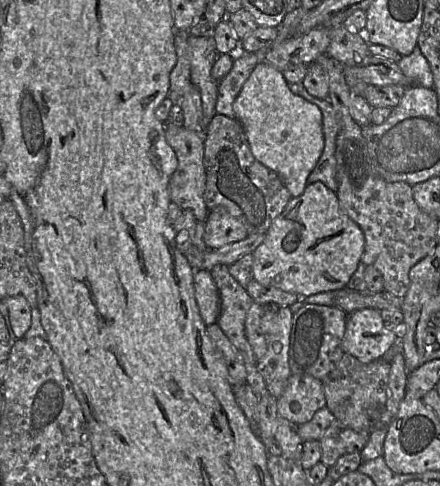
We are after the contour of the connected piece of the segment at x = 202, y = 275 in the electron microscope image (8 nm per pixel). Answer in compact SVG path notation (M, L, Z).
M196 270L194 288L195 299L204 323L206 326L217 323L220 315L220 294L211 272Z

